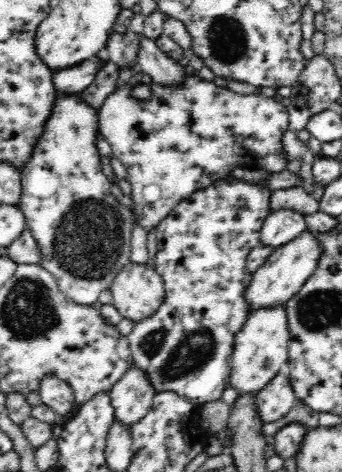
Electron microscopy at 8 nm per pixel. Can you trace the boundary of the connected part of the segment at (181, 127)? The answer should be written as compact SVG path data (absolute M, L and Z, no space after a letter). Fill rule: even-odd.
M138 70L135 72L128 83L121 87L118 91L114 90L111 93L103 106L97 113L97 125L99 125L99 133L105 137L105 140L111 145L112 156L118 158L125 166L127 175L126 179L131 184L130 197L132 198L132 221L137 226L140 226L143 230L147 232L153 232L159 226L164 218L167 218L171 214L171 210L175 208L183 199L193 194L196 190L201 190L203 187L213 185L221 177L224 177L227 174L230 174L233 168L239 167L260 167L265 168L270 173L279 172L280 170L285 169L285 159L282 155L282 145L281 145L281 135L283 132L287 131L289 128L289 113L287 113L286 106L281 105L281 103L275 102L271 97L266 95L238 95L234 91L228 88L223 88L217 83L210 83L208 81L202 80L196 73L196 77L185 76L185 82L181 88L167 88L166 86L159 86L158 83L155 83L151 80L151 77L148 74L143 73ZM139 86L149 86L151 96L145 98L145 100L139 101L133 95L133 90Z

